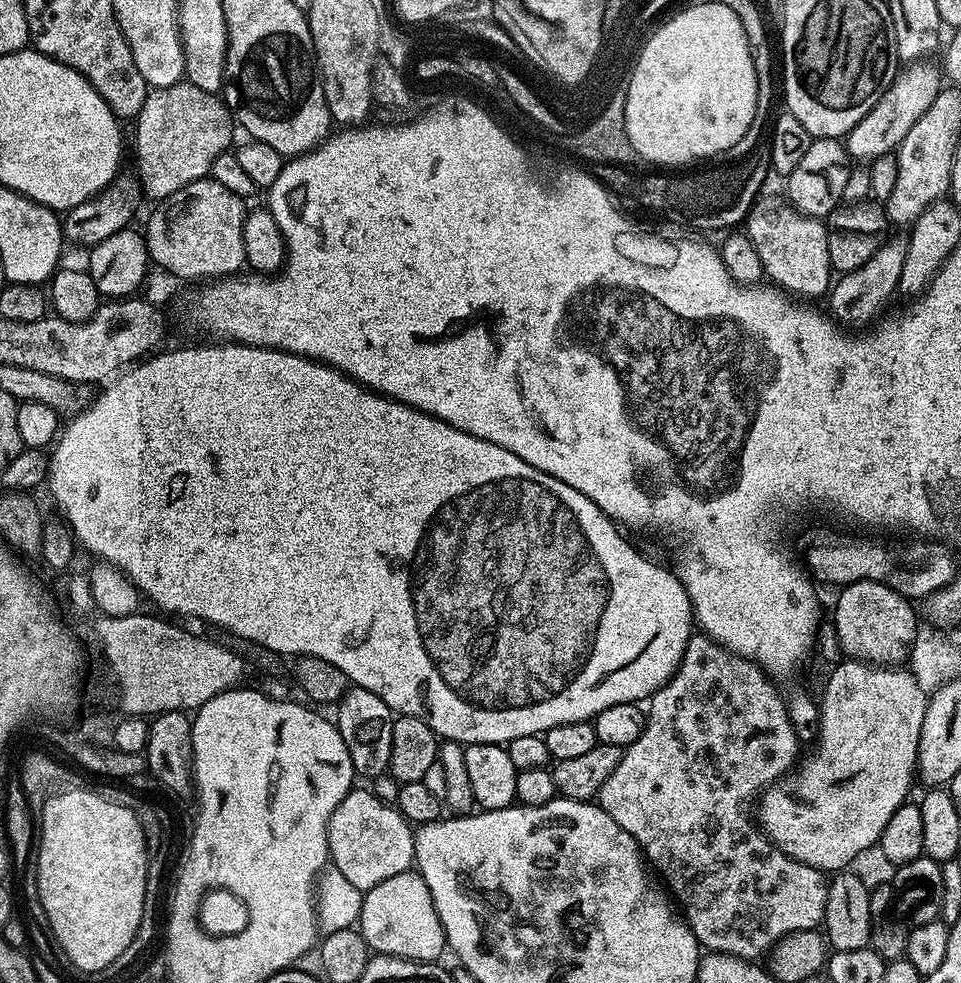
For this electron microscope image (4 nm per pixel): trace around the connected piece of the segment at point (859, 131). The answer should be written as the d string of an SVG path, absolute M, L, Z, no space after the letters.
M918 62L907 67L910 69L906 72L901 71L882 94L880 101L866 114L866 118L862 118L862 122L855 124L848 132L846 152L853 161L871 162L880 156L889 155L900 147L902 138L906 138L910 126L914 126L914 122L930 108L930 102L934 102L936 95L941 92L942 84L938 77L937 65L935 68L928 63L932 62Z

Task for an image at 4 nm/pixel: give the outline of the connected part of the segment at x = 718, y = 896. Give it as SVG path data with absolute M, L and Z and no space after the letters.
M707 634L689 636L688 645L682 654L680 665L676 667L675 674L657 692L653 692L650 697L642 734L634 743L629 744L624 749L624 757L620 759L618 766L610 774L610 778L606 778L606 782L602 782L598 793L598 803L603 812L610 814L610 818L614 818L614 822L618 822L618 826L622 830L626 830L626 834L630 834L636 839L643 855L650 861L651 867L653 869L656 867L664 875L665 881L663 880L663 883L666 885L667 891L674 897L675 903L682 909L682 915L688 927L696 936L696 943L700 945L701 949L707 950L709 953L721 952L726 956L736 956L739 960L756 962L761 959L760 955L763 957L765 954L771 953L772 948L784 936L789 936L792 932L806 932L815 929L823 921L830 884L825 873L820 869L801 860L795 860L794 857L787 856L782 849L777 848L758 827L757 821L756 824L752 821L754 805L746 800L746 802L742 802L742 806L738 806L740 800L730 790L730 786L734 784L732 782L734 780L732 770L734 770L734 766L738 766L736 744L740 744L740 742L734 742L734 738L732 738L732 732L734 732L736 726L730 726L730 722L728 722L728 718L734 712L728 696L730 696L730 692L740 690L738 688L740 684L736 684L738 682L736 678L746 678L748 680L748 670L750 670L748 659L748 656L732 651Z

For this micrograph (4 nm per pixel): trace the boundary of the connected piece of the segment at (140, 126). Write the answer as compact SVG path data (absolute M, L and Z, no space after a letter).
M187 82L149 91L134 124L140 184L152 202L166 199L190 182L205 179L212 171L214 158L229 151L234 124L229 109L227 112L216 99L213 93Z

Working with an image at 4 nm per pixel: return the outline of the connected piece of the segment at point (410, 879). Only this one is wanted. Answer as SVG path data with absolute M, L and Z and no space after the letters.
M416 870L396 874L378 886L367 889L358 931L373 953L420 963L437 961L447 947L444 927L434 910L429 887Z

